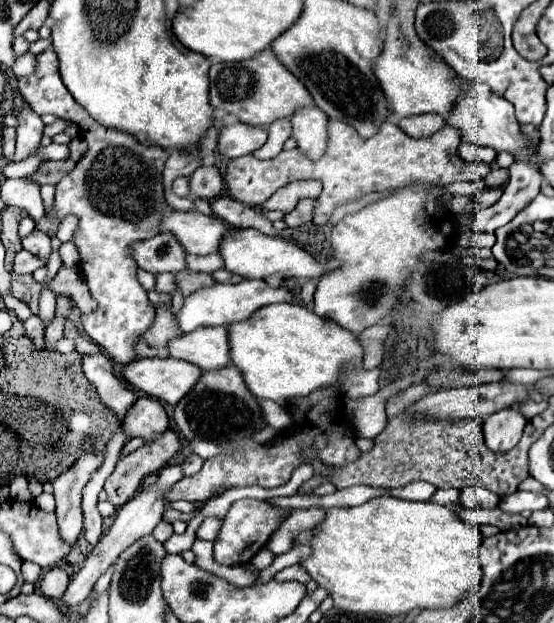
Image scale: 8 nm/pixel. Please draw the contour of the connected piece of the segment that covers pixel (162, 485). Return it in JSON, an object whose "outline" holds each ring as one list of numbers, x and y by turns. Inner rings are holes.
{"outline":[[167,465,159,471,159,479,157,483,149,485,149,487,143,487,131,501,127,501,119,511,117,511,117,517,111,525,111,529,101,537,101,541,97,543,97,547,91,551,91,555,87,557,83,569,73,577,73,581,69,583,65,595,61,597,61,601,65,603,65,607,75,607,79,605,81,601,85,601,85,597,91,593,95,581,107,571,107,567,119,557,119,553,123,549,127,549,127,545,131,545,131,541,137,541,139,537,145,537,149,535,155,525,163,519,163,513,165,513,165,507,167,507,167,501,165,501,165,493,177,483,183,479,183,467,181,465]]}

